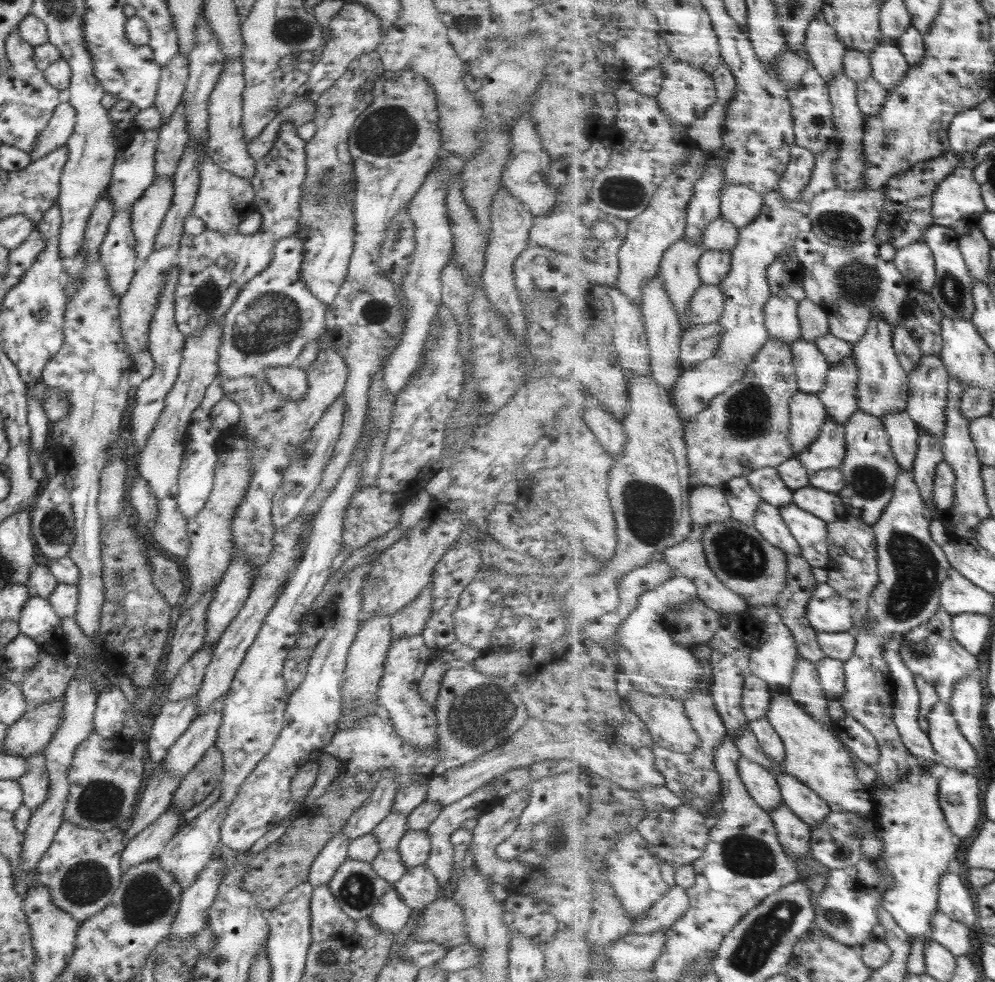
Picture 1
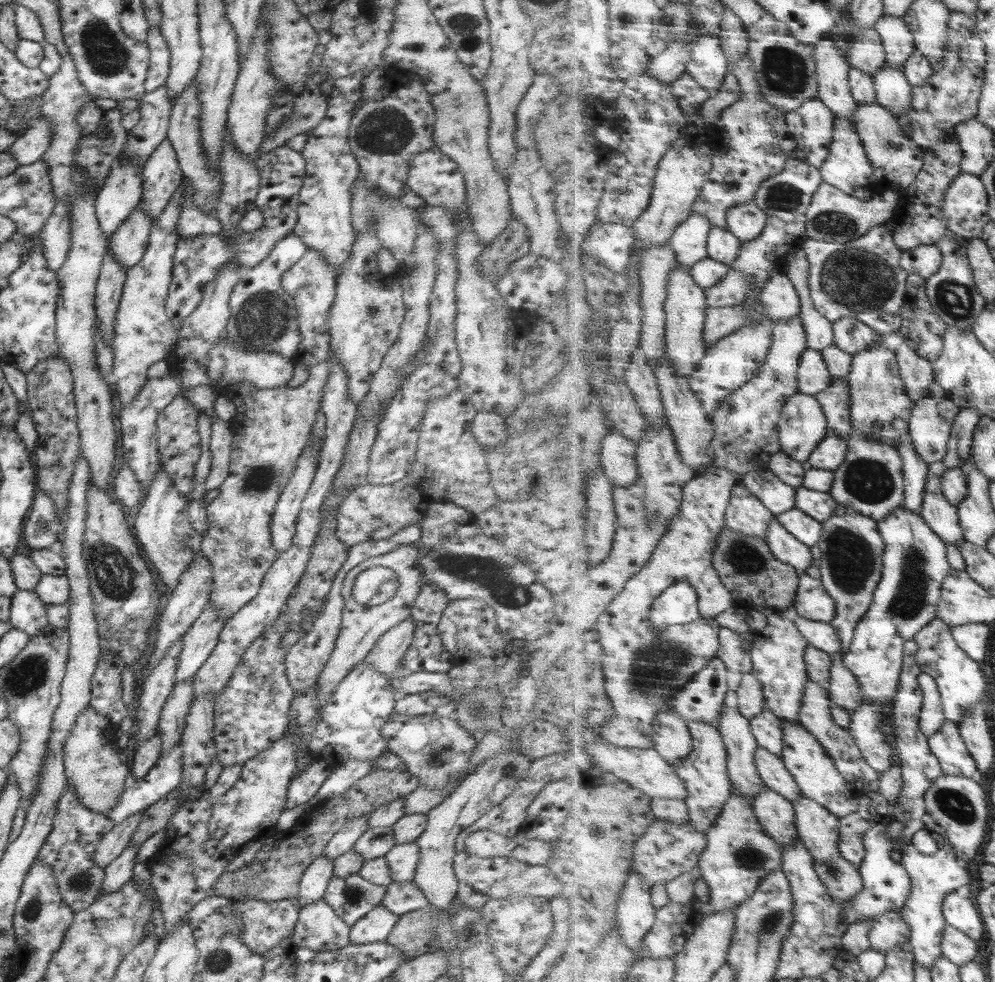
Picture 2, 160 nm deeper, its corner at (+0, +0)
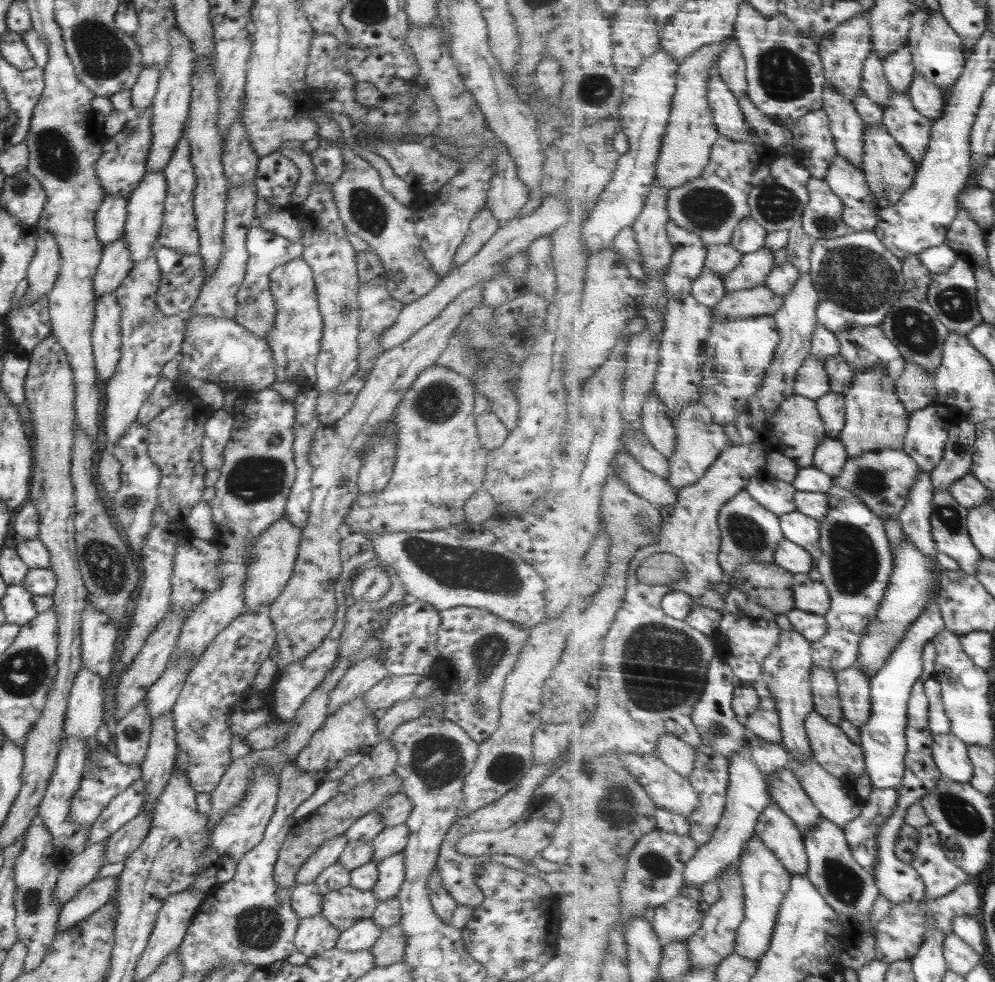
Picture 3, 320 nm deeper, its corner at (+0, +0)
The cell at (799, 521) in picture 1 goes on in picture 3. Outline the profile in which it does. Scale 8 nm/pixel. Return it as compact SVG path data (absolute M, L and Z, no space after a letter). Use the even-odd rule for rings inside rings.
M802 511L783 514L781 519L786 538L807 548L816 560L823 557L824 549L820 542L822 539L822 520L804 514Z

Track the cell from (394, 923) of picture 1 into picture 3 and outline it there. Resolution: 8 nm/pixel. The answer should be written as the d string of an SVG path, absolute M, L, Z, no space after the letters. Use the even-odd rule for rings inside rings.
M365 918L355 922L346 931L342 931L335 948L348 952L369 950L380 938L380 934L382 929L371 918Z

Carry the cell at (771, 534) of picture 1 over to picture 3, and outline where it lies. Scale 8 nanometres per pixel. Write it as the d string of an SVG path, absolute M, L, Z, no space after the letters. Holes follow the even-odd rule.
M785 538L776 553L776 563L794 574L812 573L817 569L815 556L804 546Z

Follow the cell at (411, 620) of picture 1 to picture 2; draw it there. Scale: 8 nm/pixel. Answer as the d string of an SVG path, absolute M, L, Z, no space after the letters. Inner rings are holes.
M405 618L376 641L363 662L369 668L381 672L386 678L394 678L399 662L412 642L414 629L413 620Z

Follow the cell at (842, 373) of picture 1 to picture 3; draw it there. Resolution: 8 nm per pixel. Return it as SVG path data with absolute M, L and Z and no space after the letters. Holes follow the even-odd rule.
M831 391L819 398L818 402L827 426L827 436L841 439L841 434L847 425L847 393Z

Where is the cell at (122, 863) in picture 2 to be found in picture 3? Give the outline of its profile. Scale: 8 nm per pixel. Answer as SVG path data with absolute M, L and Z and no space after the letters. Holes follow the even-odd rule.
M103 876L90 881L71 900L62 905L58 920L58 933L68 931L81 920L92 916L99 908L114 898L119 888L119 876Z

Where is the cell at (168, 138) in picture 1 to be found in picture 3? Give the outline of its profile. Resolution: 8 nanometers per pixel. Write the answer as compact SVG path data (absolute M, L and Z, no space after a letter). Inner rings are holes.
M163 170L158 172L145 173L138 186L129 194L127 201L127 217L124 225L123 238L127 242L130 259L134 261L134 266L152 253L152 249L157 245L157 238L160 227L163 223L164 201L167 195L168 183Z

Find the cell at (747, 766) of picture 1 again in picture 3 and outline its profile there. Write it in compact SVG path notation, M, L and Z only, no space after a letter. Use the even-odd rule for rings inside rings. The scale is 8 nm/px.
M772 803L764 811L757 826L757 834L793 875L809 874L810 859L805 835L797 822L778 803Z

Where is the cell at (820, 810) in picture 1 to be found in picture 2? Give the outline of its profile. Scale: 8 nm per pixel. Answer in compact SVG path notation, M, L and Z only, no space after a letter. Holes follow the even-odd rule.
M808 796L799 798L794 802L797 810L797 825L799 838L805 842L808 850L815 856L815 867L822 877L822 882L828 886L830 894L839 902L851 902L855 896L859 896L867 884L861 873L861 868L856 863L850 862L840 850L840 838L842 838L842 818L828 810L827 806Z

